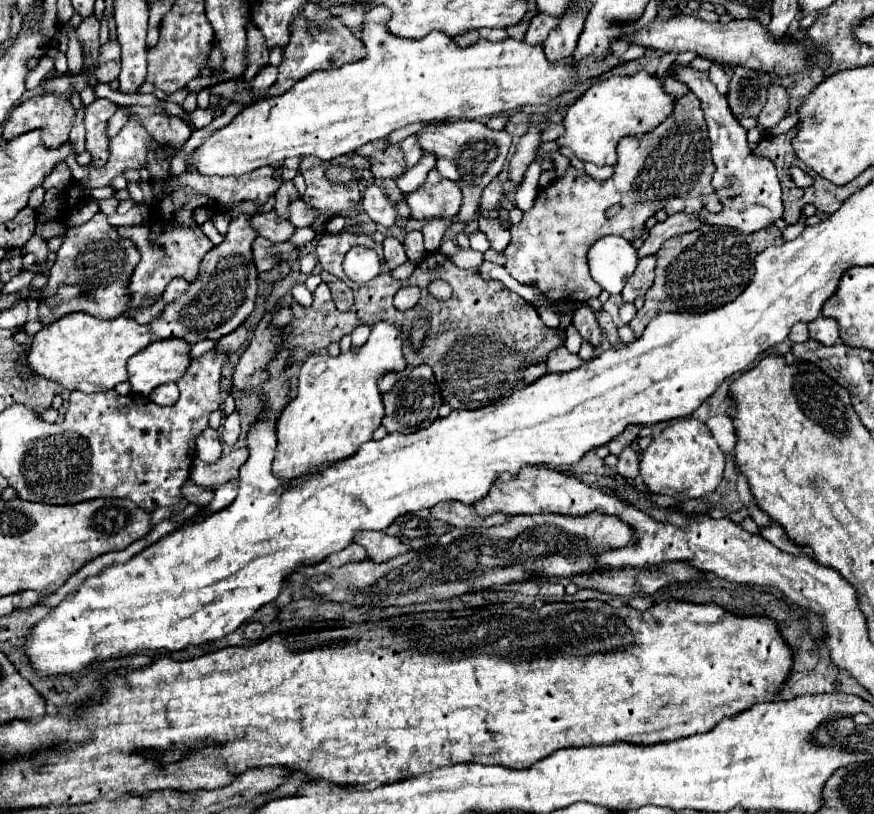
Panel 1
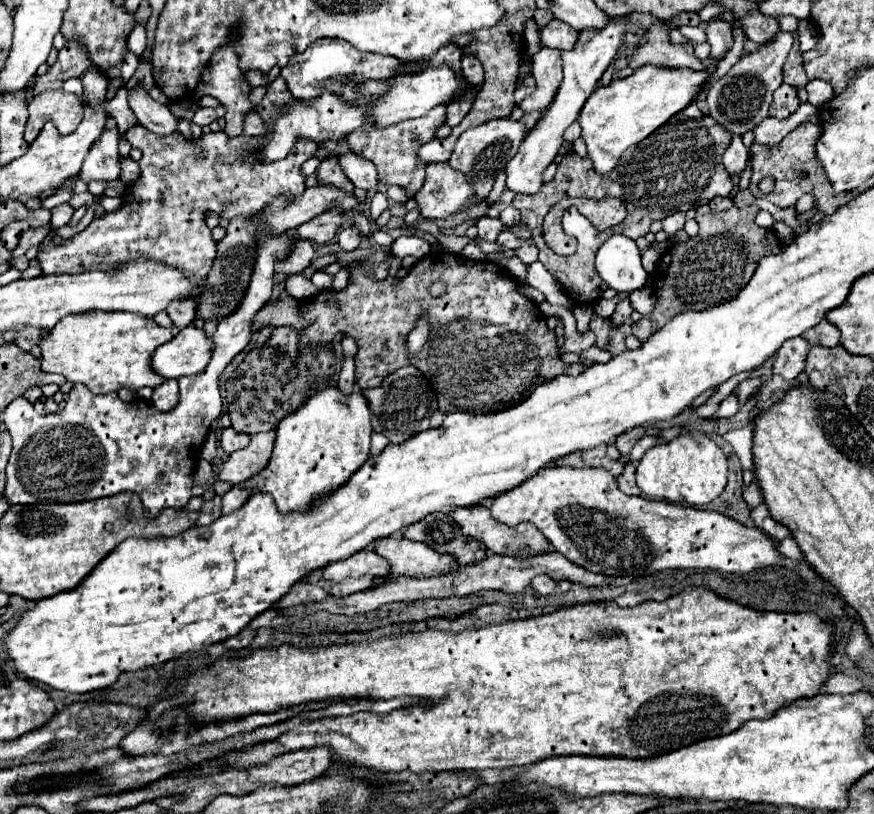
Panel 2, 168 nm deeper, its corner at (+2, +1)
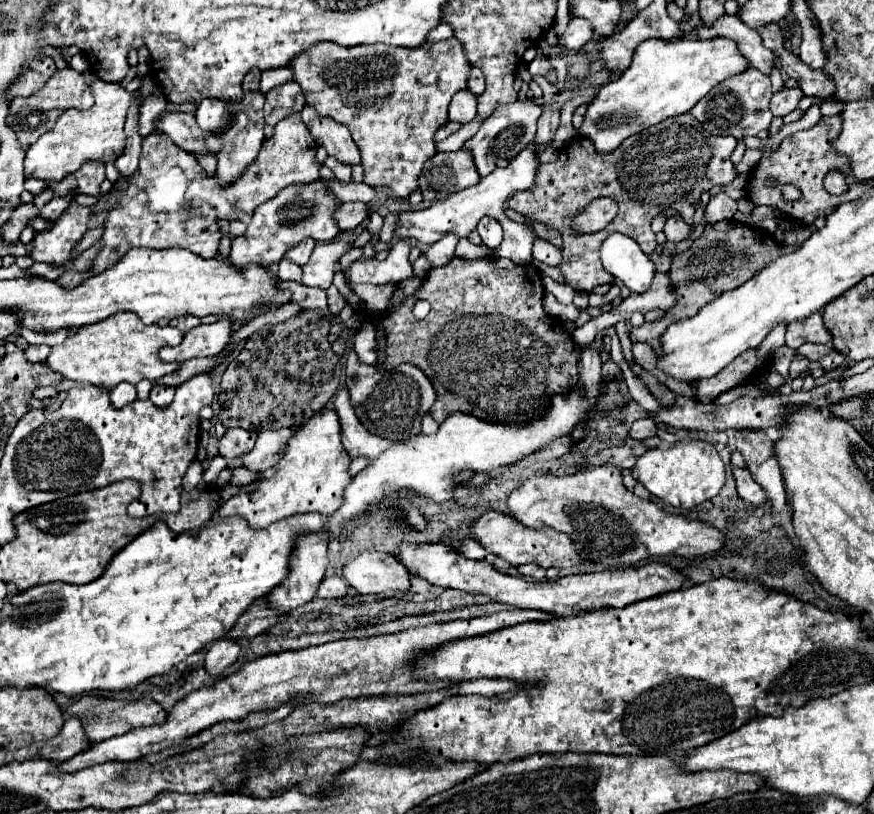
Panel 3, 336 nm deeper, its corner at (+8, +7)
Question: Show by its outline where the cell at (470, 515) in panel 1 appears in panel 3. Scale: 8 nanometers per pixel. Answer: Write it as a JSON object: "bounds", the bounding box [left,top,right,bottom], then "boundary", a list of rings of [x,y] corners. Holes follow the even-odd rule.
{"bounds":[471,511,589,569],"boundary":[[[489,511],[485,515],[481,515],[479,521],[473,523],[475,527],[471,527],[473,535],[479,539],[479,543],[489,551],[495,553],[497,557],[505,559],[507,563],[511,563],[513,567],[525,565],[525,563],[535,563],[543,569],[549,567],[557,567],[557,569],[567,569],[567,567],[575,567],[575,565],[583,565],[589,559],[579,555],[579,547],[575,547],[575,541],[567,535],[561,535],[553,529],[529,529],[521,523],[517,523],[513,517],[509,515],[501,515],[495,511]]]}

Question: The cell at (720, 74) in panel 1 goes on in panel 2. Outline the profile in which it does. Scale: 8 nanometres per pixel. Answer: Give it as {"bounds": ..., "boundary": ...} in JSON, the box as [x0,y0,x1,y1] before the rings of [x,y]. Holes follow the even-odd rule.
{"bounds":[705,19,733,59],"boundary":[[[711,19],[709,27],[705,29],[707,33],[707,43],[711,45],[711,59],[723,59],[729,49],[733,47],[733,35],[731,35],[731,27],[727,21],[717,21]]]}

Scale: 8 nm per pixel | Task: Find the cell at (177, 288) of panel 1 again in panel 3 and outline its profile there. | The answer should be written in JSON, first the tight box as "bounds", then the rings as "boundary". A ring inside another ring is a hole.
{"bounds":[169,315,201,333],"boundary":[[[187,315],[187,317],[177,317],[177,319],[171,319],[171,323],[169,323],[169,325],[171,325],[171,327],[177,327],[177,329],[181,329],[183,333],[187,333],[187,331],[191,331],[193,327],[201,325],[201,319]]]}

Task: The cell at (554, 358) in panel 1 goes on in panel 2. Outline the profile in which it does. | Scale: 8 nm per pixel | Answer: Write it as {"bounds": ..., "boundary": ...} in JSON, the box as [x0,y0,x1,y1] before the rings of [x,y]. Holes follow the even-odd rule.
{"bounds":[539,301,595,355],"boundary":[[[547,301],[543,305],[539,305],[539,309],[543,313],[555,313],[563,319],[563,325],[565,325],[565,343],[563,347],[559,347],[559,355],[563,353],[577,353],[581,355],[585,349],[589,349],[593,343],[595,343],[595,335],[591,331],[579,335],[577,329],[575,329],[575,317],[569,309],[565,307],[555,307],[555,305],[549,305]]]}

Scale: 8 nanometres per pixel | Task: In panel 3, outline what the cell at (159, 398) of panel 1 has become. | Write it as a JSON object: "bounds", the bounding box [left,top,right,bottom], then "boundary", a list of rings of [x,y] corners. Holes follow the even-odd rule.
{"bounds":[151,385,175,407],"boundary":[[[153,385],[151,389],[151,403],[157,405],[157,407],[167,407],[171,401],[173,401],[173,393],[175,389],[173,387],[165,387],[165,385]]]}

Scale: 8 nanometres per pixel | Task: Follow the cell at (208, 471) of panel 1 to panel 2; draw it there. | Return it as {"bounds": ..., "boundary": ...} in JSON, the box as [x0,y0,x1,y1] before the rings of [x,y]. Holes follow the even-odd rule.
{"bounds":[217,431,275,483],"boundary":[[[275,431],[251,435],[251,441],[245,449],[231,453],[229,459],[219,465],[219,471],[217,471],[219,481],[243,483],[245,479],[259,473],[271,457],[273,441],[275,441]]]}

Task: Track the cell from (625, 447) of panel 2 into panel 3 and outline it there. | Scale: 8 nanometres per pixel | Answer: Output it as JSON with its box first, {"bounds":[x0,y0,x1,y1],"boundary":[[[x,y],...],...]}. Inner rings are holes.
{"bounds":[629,419,657,439],"boundary":[[[639,419],[633,423],[631,427],[631,433],[629,433],[633,439],[647,439],[647,437],[655,437],[657,435],[657,423],[655,419]]]}

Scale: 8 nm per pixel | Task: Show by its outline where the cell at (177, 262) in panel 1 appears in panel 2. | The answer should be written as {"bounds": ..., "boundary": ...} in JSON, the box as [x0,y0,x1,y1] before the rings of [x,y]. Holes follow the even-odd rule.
{"bounds":[37,125,317,277],"boundary":[[[135,125],[127,131],[127,141],[143,153],[139,161],[139,181],[123,195],[119,211],[93,219],[89,227],[59,245],[49,243],[39,247],[37,259],[45,275],[113,269],[137,257],[153,257],[163,265],[185,269],[185,273],[193,273],[193,277],[207,277],[217,243],[211,239],[211,231],[205,225],[205,213],[215,211],[225,219],[237,215],[253,217],[277,195],[293,197],[303,193],[305,177],[299,169],[317,149],[315,143],[303,139],[297,141],[293,153],[283,161],[261,165],[251,155],[241,157],[241,153],[247,153],[247,145],[249,149],[259,145],[255,137],[247,135],[229,139],[223,131],[217,131],[191,141],[177,131],[157,137],[143,125]]]}

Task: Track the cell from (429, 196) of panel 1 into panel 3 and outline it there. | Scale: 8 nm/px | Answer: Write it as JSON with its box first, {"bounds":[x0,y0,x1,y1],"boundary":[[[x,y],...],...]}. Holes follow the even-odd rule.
{"bounds":[419,149,481,199],"boundary":[[[461,149],[455,153],[437,153],[431,157],[419,175],[419,185],[423,191],[429,191],[433,199],[443,199],[451,193],[477,185],[479,179],[481,177],[471,159],[471,153]]]}

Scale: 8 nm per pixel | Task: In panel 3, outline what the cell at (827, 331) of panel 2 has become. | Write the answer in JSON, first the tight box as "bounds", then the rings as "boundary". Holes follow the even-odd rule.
{"bounds":[787,313,831,349],"boundary":[[[821,313],[811,315],[811,319],[803,319],[803,323],[789,323],[787,327],[787,345],[791,349],[799,349],[803,343],[827,343],[827,341],[831,341],[831,335],[823,325]]]}

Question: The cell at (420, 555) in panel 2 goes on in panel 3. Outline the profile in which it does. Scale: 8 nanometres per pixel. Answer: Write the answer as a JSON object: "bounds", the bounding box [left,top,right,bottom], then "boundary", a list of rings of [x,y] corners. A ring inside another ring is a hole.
{"bounds":[399,543,687,617],"boundary":[[[443,543],[437,545],[401,545],[401,555],[399,561],[417,577],[427,579],[433,585],[445,587],[445,589],[459,589],[467,593],[483,593],[491,601],[497,603],[507,603],[517,609],[541,609],[549,611],[557,617],[571,617],[579,615],[591,609],[599,607],[615,607],[621,609],[625,605],[657,597],[661,593],[677,591],[679,587],[685,585],[687,577],[667,565],[667,563],[647,563],[641,567],[627,567],[627,569],[617,569],[617,571],[601,571],[601,573],[585,573],[585,575],[569,575],[561,577],[559,581],[547,581],[547,583],[531,583],[521,577],[511,577],[495,571],[489,563],[481,561],[471,561],[457,553],[451,547],[445,547]]]}

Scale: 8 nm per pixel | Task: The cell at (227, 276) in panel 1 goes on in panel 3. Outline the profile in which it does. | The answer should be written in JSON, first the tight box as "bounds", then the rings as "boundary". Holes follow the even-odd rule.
{"bounds":[321,179,377,203],"boundary":[[[321,179],[323,183],[329,185],[329,189],[337,195],[337,199],[341,203],[347,203],[347,201],[363,201],[363,203],[371,203],[377,195],[377,189],[367,185],[367,183],[355,183],[355,181],[349,181],[349,183],[343,183],[343,181],[325,181]]]}

